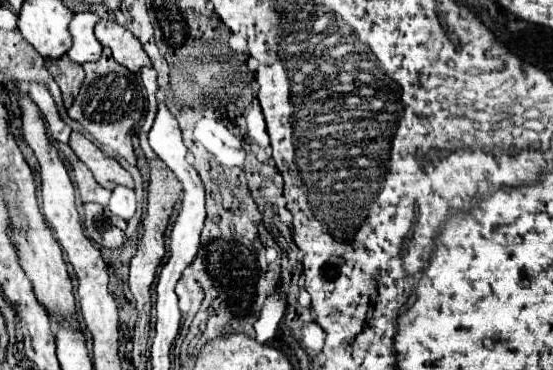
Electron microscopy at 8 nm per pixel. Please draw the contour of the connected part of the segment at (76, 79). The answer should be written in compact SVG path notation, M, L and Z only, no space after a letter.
M66 55L60 59L48 59L46 67L50 71L50 75L54 77L54 81L58 83L60 91L62 91L62 99L64 99L64 107L68 109L72 105L72 101L78 95L78 89L82 85L84 79L84 69L82 65L70 61Z

